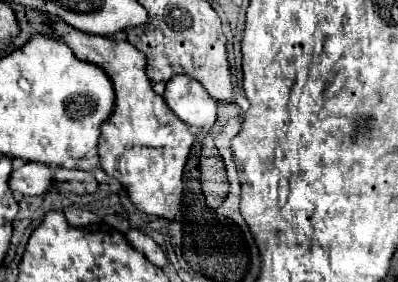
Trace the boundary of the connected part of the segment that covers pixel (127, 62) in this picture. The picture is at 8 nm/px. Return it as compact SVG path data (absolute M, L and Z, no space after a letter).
M59 18L47 22L51 30L67 42L75 58L99 66L111 80L115 90L115 108L109 122L101 124L99 160L101 168L115 176L127 190L135 208L145 214L173 220L179 212L183 196L183 168L193 144L191 130L167 108L165 100L153 92L145 74L147 58L127 40L111 40L109 36L91 36L69 28Z

